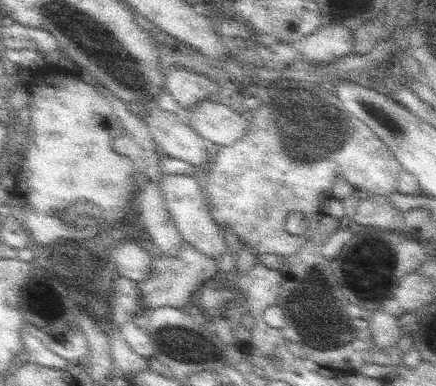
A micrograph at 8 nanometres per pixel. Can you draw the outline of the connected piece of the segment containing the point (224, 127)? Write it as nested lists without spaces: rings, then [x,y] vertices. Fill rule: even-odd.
[[[201,101],[191,111],[187,111],[185,121],[189,127],[193,127],[201,139],[209,139],[217,145],[235,145],[243,135],[247,133],[249,121],[241,117],[235,109],[229,105],[223,105],[219,101]]]

